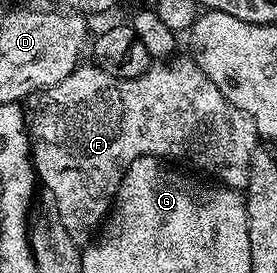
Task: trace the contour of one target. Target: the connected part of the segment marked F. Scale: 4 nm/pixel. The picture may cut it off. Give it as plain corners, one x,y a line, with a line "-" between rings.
179,57
156,61
136,78
109,76
100,66
80,64
65,76
65,80
42,91
30,103
29,137
35,173
38,181
47,185
46,189
57,204
61,224
69,228
69,236
73,236
80,248
96,237
96,227
108,217
123,173
130,162
141,156
164,160
188,158
197,169
212,174
216,183
246,191
249,160
253,160
253,152
261,142
255,131
255,119
241,112
241,108
233,108
233,104
217,92
217,84
201,72
194,58

